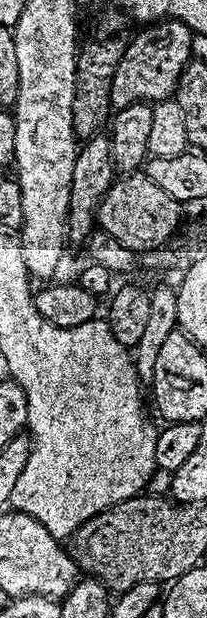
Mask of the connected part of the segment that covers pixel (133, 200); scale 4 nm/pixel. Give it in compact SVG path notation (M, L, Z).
M138 171L118 176L114 180L97 208L97 225L100 232L111 235L111 239L119 239L123 247L140 255L148 249L160 249L172 239L182 224L181 209L182 202L171 199L167 191L155 187L155 183L151 183L144 172Z

